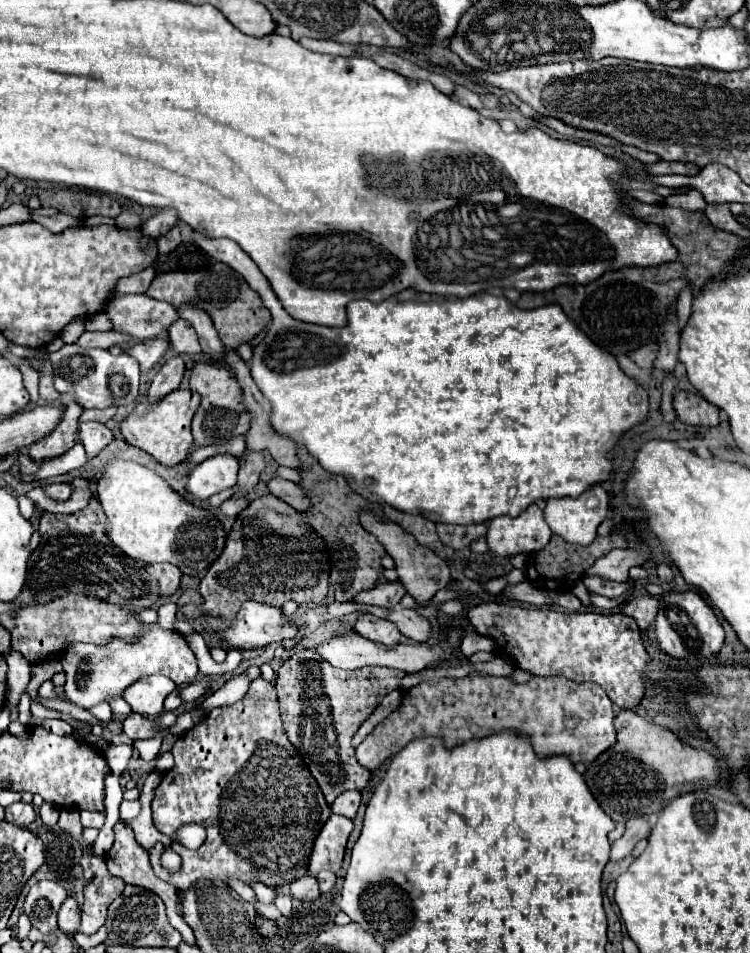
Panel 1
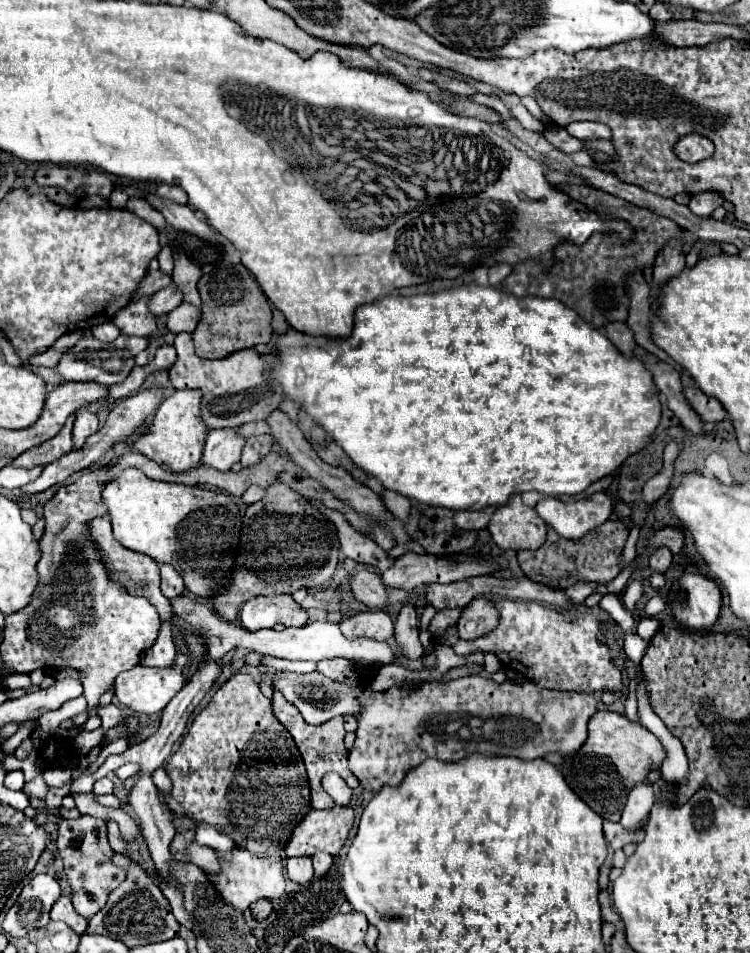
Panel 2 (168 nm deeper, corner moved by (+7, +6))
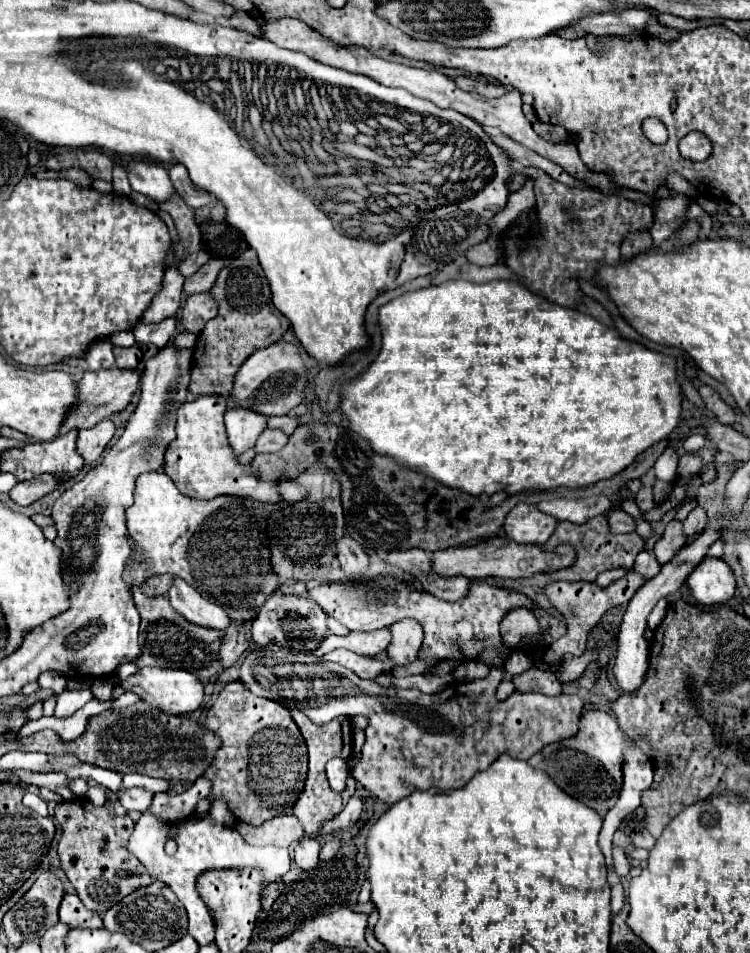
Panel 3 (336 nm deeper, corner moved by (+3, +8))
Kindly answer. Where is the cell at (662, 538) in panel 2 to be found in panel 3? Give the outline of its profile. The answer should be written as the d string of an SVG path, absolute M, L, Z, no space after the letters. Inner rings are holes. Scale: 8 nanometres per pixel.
M696 507L696 509L686 517L686 521L684 521L684 535L686 535L686 539L692 539L692 537L696 537L698 533L702 533L704 527L706 527L706 521L708 521L706 511L704 511L702 507Z

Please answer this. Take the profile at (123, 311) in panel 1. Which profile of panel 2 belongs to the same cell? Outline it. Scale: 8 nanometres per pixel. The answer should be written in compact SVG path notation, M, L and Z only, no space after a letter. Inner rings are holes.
M170 283L162 291L154 293L150 301L150 311L154 317L162 317L162 315L168 315L172 309L176 309L180 303L182 303L182 293L180 289L176 289L174 283Z

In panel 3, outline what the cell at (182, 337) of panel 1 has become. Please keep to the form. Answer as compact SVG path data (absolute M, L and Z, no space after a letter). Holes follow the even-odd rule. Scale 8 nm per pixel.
M196 293L196 295L190 295L182 307L182 313L180 313L180 319L178 323L198 335L204 325L218 313L218 307L214 303L214 299L210 297L210 293Z

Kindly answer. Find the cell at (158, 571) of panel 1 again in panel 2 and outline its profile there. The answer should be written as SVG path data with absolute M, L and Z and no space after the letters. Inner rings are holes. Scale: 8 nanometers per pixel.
M160 565L160 571L162 571L162 593L168 599L182 595L186 587L184 587L180 573L176 569L172 569L172 565Z

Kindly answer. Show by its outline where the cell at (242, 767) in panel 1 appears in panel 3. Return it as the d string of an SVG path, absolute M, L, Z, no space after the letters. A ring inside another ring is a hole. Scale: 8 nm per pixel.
M232 681L232 683L226 683L226 687L220 691L216 703L208 709L204 727L222 739L222 745L214 753L214 761L210 763L212 767L208 767L202 775L204 779L208 779L212 783L208 801L214 803L218 799L224 799L230 815L236 821L248 823L252 827L258 827L278 815L290 815L294 809L294 803L298 801L298 797L304 789L306 771L308 771L306 743L304 743L296 723L290 717L290 709L278 701L254 695L242 681ZM280 787L296 787L296 791L278 791Z

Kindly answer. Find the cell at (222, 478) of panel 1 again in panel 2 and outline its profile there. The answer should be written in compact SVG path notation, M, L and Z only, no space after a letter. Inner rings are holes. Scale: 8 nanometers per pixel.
M214 429L208 433L204 447L204 467L214 467L218 471L228 471L240 461L240 453L246 439L236 433L236 429Z

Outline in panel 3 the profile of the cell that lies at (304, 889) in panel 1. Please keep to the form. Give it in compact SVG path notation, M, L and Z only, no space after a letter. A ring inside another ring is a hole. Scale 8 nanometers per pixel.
M302 839L296 847L296 867L304 869L304 871L310 871L316 867L318 863L318 851L320 851L320 845L316 839Z

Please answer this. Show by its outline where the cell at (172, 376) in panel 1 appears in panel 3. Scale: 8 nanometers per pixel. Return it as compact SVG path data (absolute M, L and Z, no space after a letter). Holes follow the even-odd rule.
M44 473L44 475L34 477L34 479L20 481L16 487L12 487L10 489L10 499L14 499L18 505L30 505L36 499L54 491L58 485L60 485L60 479L56 479L56 475Z

